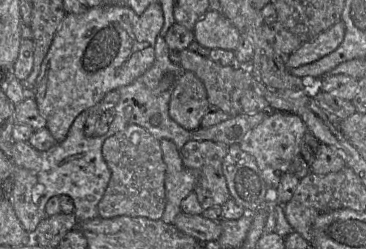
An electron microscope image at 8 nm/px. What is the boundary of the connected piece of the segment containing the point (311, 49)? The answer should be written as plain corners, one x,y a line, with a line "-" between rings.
339,21
314,39
301,43
295,52
285,57
287,69
310,64
332,53
342,43
344,36
345,25
342,21

